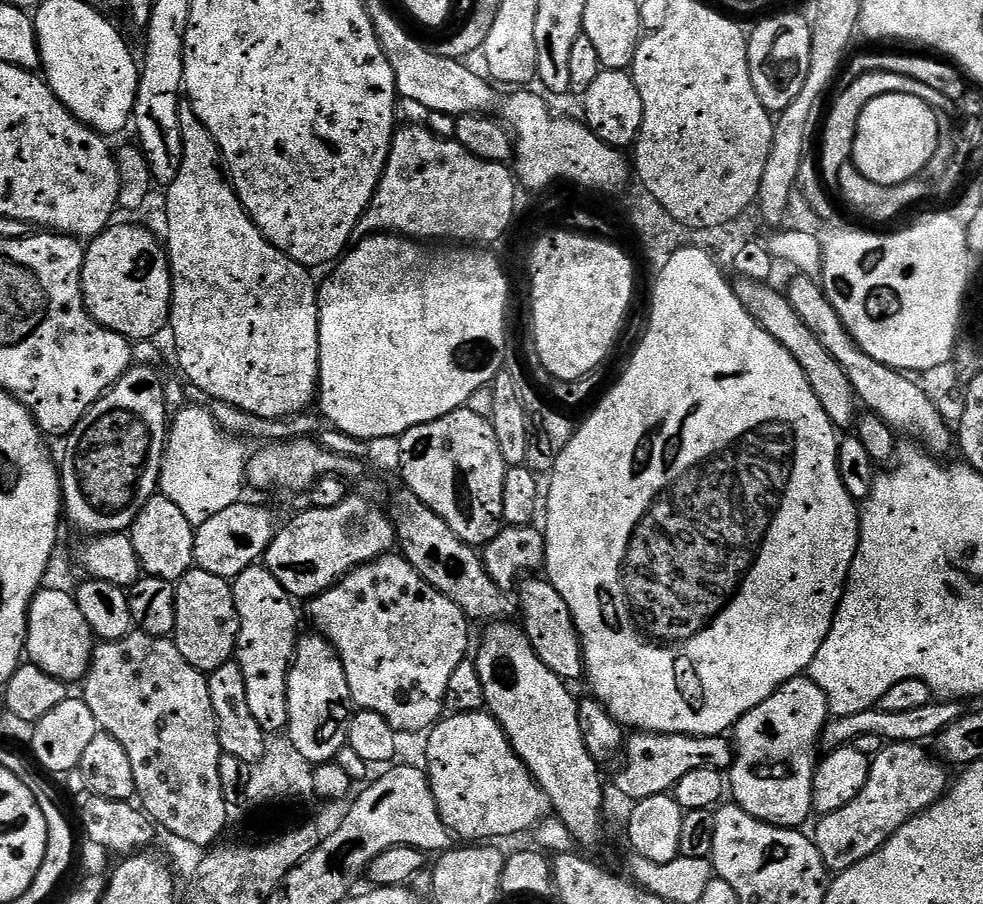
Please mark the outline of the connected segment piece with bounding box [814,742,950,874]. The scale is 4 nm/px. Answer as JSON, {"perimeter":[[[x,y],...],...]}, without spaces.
{"perimeter":[[[885,743],[880,752],[871,757],[866,784],[862,786],[862,790],[854,798],[854,802],[842,806],[842,810],[834,810],[817,819],[820,821],[816,824],[814,843],[825,869],[829,873],[839,874],[852,868],[858,862],[862,862],[867,856],[873,856],[906,821],[935,804],[941,796],[947,793],[950,787],[950,776],[948,780],[947,772],[949,769],[939,759],[933,758],[931,755],[928,757],[922,749],[920,744]]]}

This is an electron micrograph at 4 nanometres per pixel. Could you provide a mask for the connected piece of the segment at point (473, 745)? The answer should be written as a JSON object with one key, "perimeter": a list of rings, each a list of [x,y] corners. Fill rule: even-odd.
{"perimeter":[[[481,710],[445,715],[427,736],[428,749],[424,756],[428,759],[428,784],[432,787],[434,802],[442,822],[449,832],[464,839],[461,841],[492,842],[495,841],[492,840],[495,836],[516,836],[519,832],[534,829],[544,820],[549,811],[548,799],[528,773],[528,768],[516,757],[516,752],[508,742],[508,736],[491,712]]]}

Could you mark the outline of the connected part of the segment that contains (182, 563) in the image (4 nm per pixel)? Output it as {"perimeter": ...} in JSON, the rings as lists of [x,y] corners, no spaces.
{"perimeter":[[[157,494],[146,502],[132,523],[130,535],[141,569],[147,575],[175,582],[194,567],[194,525],[186,518],[186,514],[182,514],[182,510],[178,510],[178,506],[174,506],[174,502],[162,494]]]}

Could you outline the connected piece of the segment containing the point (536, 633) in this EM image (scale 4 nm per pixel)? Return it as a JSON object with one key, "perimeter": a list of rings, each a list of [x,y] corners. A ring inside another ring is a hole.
{"perimeter":[[[524,578],[519,581],[520,588],[520,616],[524,619],[522,631],[527,636],[530,646],[550,666],[550,670],[559,680],[573,682],[580,680],[582,676],[582,649],[580,637],[572,622],[572,616],[556,593],[552,584],[547,579],[532,580],[536,578]]]}

